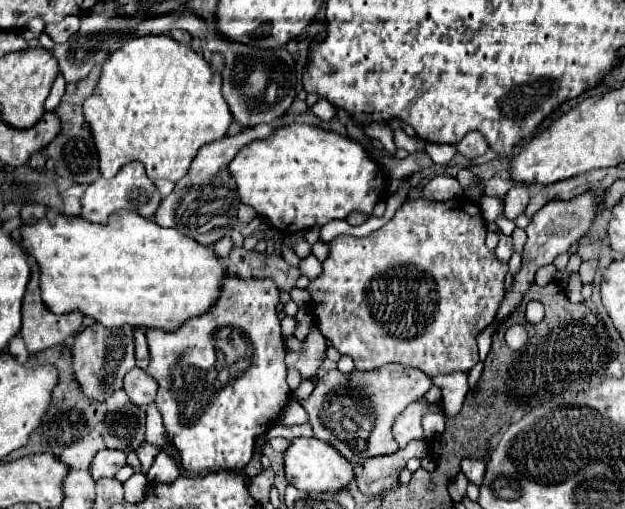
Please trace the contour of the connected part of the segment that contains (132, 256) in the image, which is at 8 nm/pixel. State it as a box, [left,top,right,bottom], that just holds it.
[20,211,226,331]

